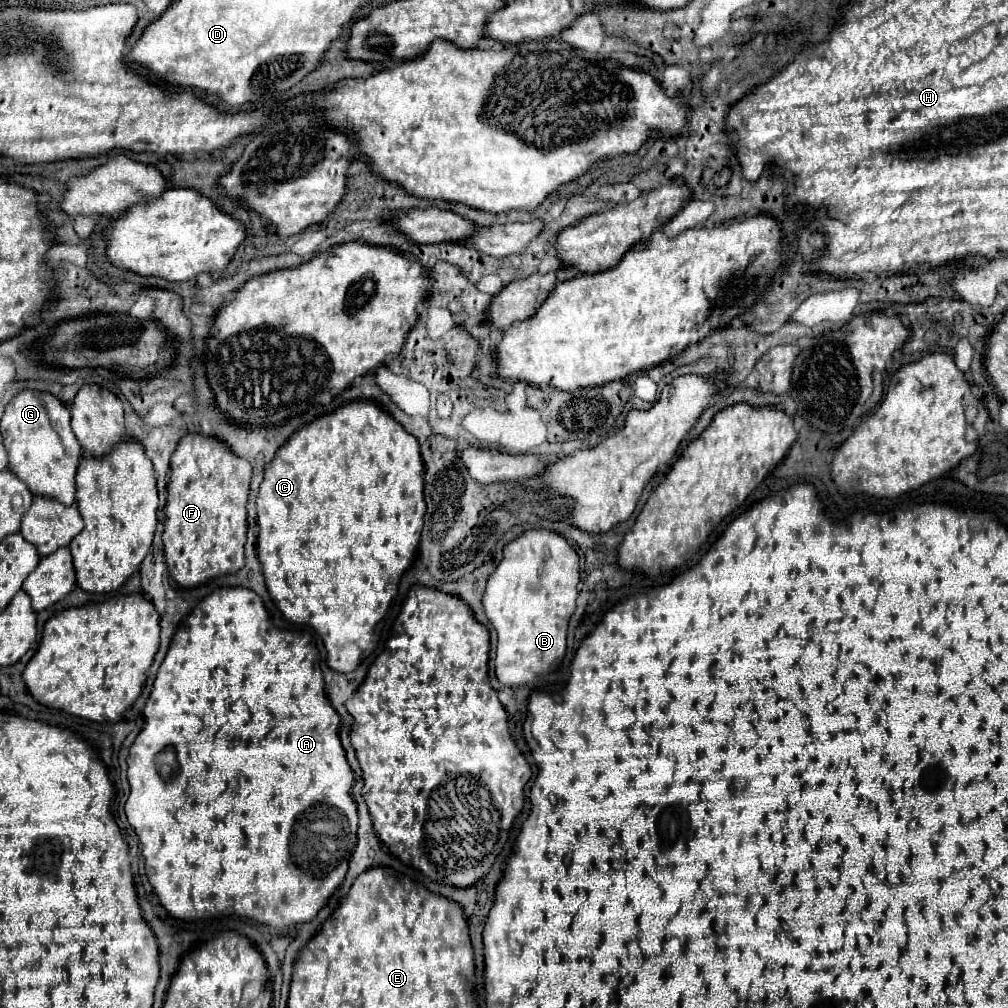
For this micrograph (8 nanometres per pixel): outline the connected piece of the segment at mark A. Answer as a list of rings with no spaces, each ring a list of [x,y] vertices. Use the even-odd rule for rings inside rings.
[[[219,587],[201,599],[201,603],[177,627],[167,655],[157,671],[157,679],[153,683],[153,691],[147,699],[143,715],[145,727],[129,747],[127,757],[131,795],[125,803],[125,815],[141,839],[149,883],[153,885],[161,905],[169,911],[169,915],[177,919],[203,919],[219,913],[241,915],[275,929],[311,921],[331,897],[331,893],[341,885],[347,873],[347,861],[357,843],[357,805],[351,797],[355,775],[345,759],[345,749],[339,741],[339,715],[331,707],[323,689],[323,675],[317,665],[317,645],[313,635],[307,631],[297,633],[281,631],[275,626],[269,627],[269,615],[255,591],[245,587]],[[165,745],[173,745],[175,753],[179,755],[179,775],[171,781],[163,781],[153,763],[155,755]]]

